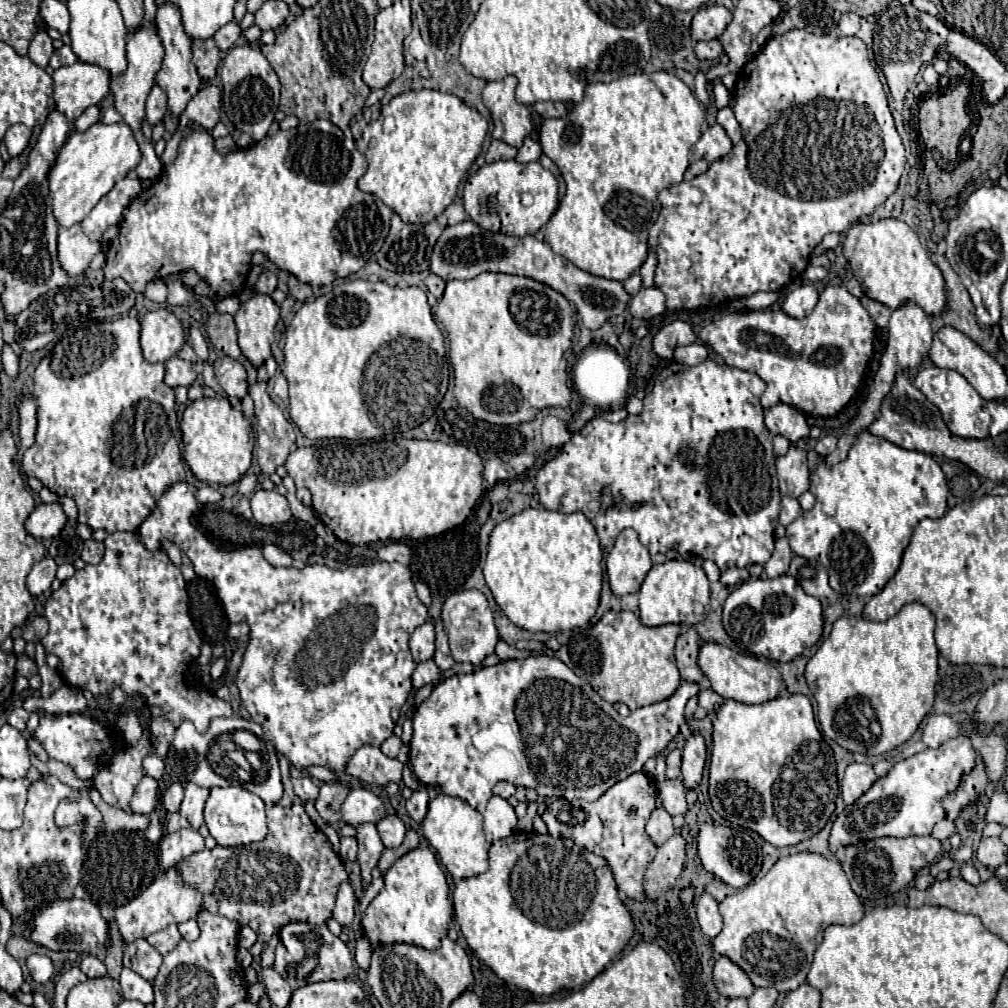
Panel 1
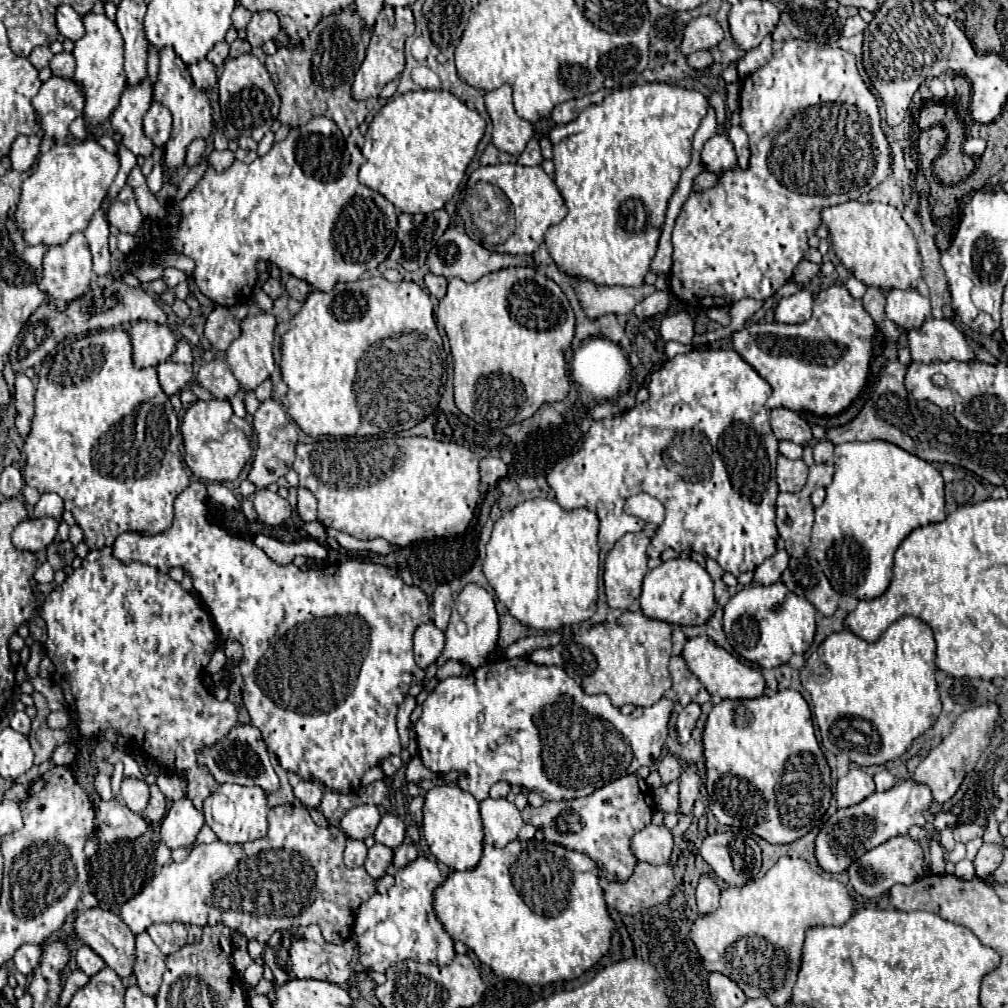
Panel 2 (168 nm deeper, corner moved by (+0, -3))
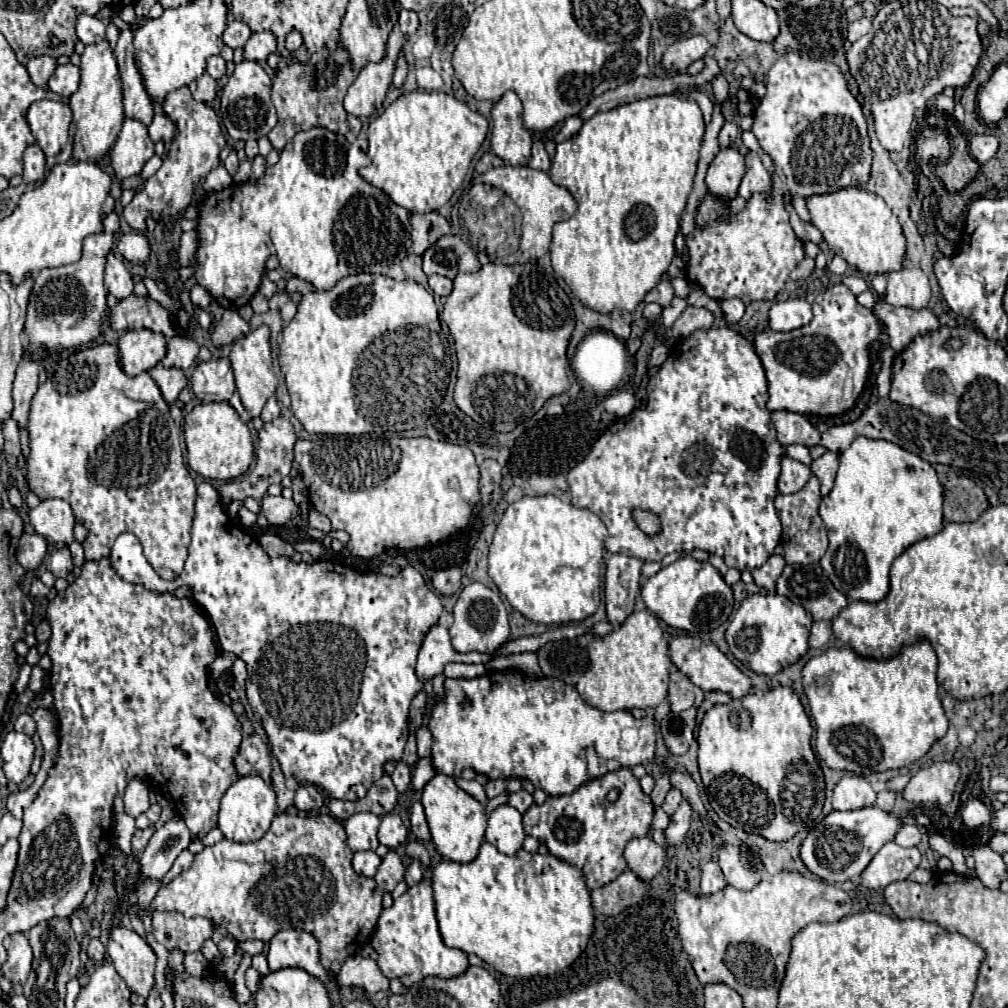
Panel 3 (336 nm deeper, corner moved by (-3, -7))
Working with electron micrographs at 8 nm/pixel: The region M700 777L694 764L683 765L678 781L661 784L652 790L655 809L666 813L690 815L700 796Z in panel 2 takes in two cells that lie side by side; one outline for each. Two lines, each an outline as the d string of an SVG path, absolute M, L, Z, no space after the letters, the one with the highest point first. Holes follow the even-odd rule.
M694 764L683 765L678 784L680 787L678 815L690 815L695 801L700 796L700 777Z
M673 781L668 785L661 784L651 792L652 798L654 799L655 809L661 809L661 811L666 813L679 812L680 787L678 781Z

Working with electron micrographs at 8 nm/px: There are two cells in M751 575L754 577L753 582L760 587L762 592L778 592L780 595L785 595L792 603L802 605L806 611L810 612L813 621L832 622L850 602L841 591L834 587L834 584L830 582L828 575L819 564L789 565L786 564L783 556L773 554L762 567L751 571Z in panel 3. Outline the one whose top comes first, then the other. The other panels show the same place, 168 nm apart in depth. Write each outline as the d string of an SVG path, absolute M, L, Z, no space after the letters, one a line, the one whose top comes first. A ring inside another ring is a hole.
M772 555L768 558L768 561L751 571L753 582L760 587L760 590L764 593L776 592L776 582L778 578L781 578L783 570L785 570L786 561L784 557L780 555Z
M786 564L781 578L776 582L776 592L785 595L792 603L802 605L806 611L810 612L813 621L832 622L840 611L849 604L849 600L841 591L838 591L834 584L830 582L828 575L819 564L811 565L789 565Z

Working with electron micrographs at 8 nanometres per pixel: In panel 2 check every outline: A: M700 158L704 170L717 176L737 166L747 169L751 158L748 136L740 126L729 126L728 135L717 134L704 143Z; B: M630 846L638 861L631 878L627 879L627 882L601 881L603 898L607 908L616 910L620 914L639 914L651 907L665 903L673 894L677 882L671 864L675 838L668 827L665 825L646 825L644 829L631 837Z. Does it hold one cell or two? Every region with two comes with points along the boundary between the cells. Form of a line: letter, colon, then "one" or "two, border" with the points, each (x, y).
A: two, border (728, 135), (727, 137), (734, 148), (738, 165)
B: two, border (638, 862), (643, 861), (650, 864), (670, 862)

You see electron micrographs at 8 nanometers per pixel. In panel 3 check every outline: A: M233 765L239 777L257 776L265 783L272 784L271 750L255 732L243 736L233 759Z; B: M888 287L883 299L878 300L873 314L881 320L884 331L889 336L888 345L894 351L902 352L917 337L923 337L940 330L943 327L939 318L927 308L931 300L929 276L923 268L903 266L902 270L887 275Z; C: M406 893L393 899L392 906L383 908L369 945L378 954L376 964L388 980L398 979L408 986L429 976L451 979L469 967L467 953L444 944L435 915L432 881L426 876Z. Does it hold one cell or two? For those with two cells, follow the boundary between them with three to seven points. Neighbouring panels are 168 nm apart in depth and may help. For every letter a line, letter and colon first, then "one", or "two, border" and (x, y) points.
A: one
B: two, border (883, 297), (892, 306), (904, 306), (914, 310), (926, 308)
C: one

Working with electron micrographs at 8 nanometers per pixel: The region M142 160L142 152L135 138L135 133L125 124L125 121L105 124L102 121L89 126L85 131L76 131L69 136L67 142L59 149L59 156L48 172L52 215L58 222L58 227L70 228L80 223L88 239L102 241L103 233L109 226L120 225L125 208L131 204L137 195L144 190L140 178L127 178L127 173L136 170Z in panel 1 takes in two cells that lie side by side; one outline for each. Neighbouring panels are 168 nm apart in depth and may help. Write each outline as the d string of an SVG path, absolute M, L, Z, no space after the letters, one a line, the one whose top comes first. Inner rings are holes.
M102 121L89 126L85 131L76 131L69 136L67 142L59 149L59 156L55 164L48 172L48 183L50 183L50 196L52 215L58 222L58 227L70 228L78 224L91 213L99 200L106 196L114 187L123 180L131 170L136 170L142 160L142 152L135 138L135 133L125 124L125 121L113 124L105 124Z
M125 177L99 200L91 213L80 222L88 239L102 241L103 233L109 226L120 225L125 208L144 190L141 184L140 178Z

